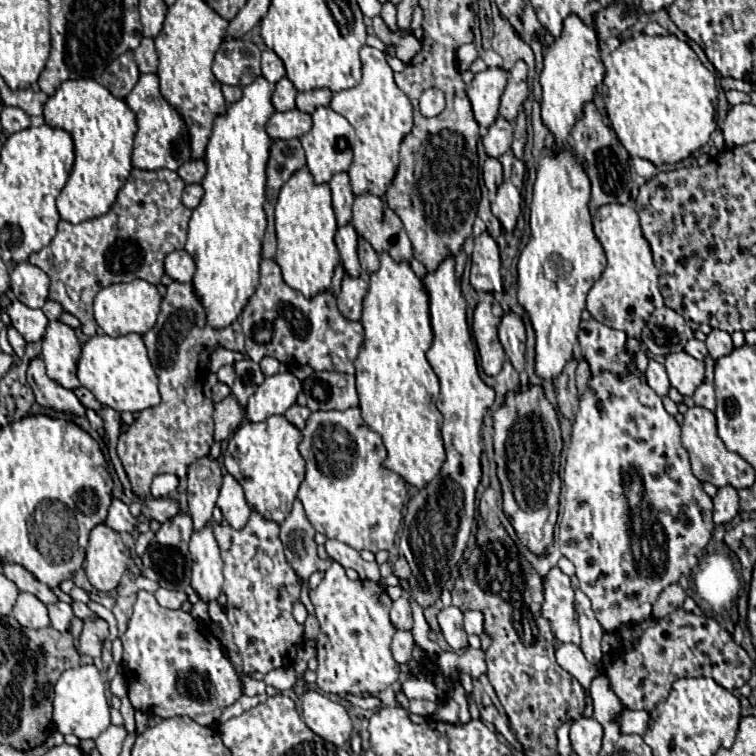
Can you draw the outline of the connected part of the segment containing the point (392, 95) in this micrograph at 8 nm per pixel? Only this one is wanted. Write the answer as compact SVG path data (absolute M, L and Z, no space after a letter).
M364 46L360 52L362 82L356 88L336 92L330 100L330 108L342 114L356 130L362 148L354 150L354 162L348 170L354 196L374 194L384 198L398 170L398 150L402 138L412 130L412 104L406 94L394 84L392 68L384 54L376 48Z

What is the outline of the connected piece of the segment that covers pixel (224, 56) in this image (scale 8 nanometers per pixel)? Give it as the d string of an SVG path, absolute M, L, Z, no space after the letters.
M242 38L224 40L216 52L212 72L222 84L240 86L240 88L252 84L260 76L258 46Z

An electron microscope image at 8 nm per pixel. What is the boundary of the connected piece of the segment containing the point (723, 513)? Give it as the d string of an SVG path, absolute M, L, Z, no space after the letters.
M730 484L718 488L718 494L714 496L714 524L728 524L738 512L740 506L736 490Z

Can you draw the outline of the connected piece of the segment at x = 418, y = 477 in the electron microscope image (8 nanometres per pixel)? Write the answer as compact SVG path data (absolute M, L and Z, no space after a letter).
M386 252L380 254L380 270L370 276L370 288L364 298L364 312L362 312L362 326L364 326L364 342L360 354L354 360L356 368L356 390L360 398L362 418L370 430L378 432L384 440L388 450L388 458L384 466L404 478L414 488L424 488L432 482L444 460L444 444L440 436L442 414L436 408L436 398L440 392L438 376L434 374L432 366L426 360L426 350L432 344L432 328L430 328L430 314L428 314L428 296L422 288L420 278L412 272L410 264L394 262Z

